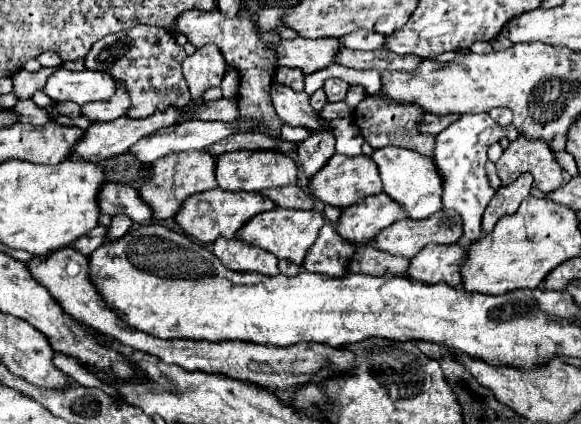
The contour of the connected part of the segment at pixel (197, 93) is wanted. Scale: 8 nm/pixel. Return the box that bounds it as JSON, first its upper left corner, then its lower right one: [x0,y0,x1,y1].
[182,44,226,98]

